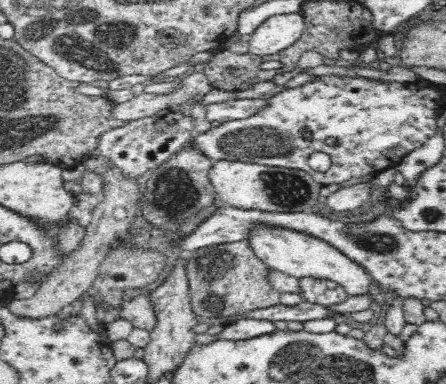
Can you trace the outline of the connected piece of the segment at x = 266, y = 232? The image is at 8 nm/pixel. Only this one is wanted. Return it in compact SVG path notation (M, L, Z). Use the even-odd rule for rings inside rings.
M255 226L249 234L249 247L267 267L281 271L294 278L315 278L337 282L349 297L369 294L372 284L370 274L358 263L349 259L331 244L295 230L285 230L277 226Z

